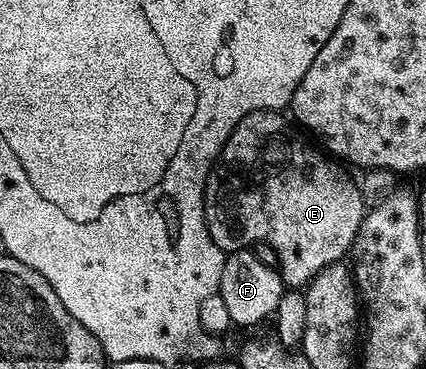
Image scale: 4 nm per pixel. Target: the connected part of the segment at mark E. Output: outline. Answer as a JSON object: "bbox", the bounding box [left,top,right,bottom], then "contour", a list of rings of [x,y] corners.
{"bbox":[205,110,367,290],"contour":[[[277,110],[252,112],[239,122],[239,126],[235,126],[231,138],[227,138],[223,150],[217,155],[217,162],[213,165],[209,180],[205,184],[205,221],[215,246],[222,248],[226,254],[252,249],[253,244],[257,242],[270,243],[274,247],[275,254],[278,255],[276,267],[281,273],[281,279],[284,280],[286,289],[301,290],[308,286],[325,267],[342,263],[350,255],[355,238],[359,234],[359,226],[365,221],[367,203],[365,204],[365,196],[361,193],[360,186],[344,172],[346,169],[336,159],[326,155],[320,147],[312,148],[311,145],[305,143],[304,138],[306,139],[306,137],[288,119],[285,121],[281,116],[284,115]]]}

